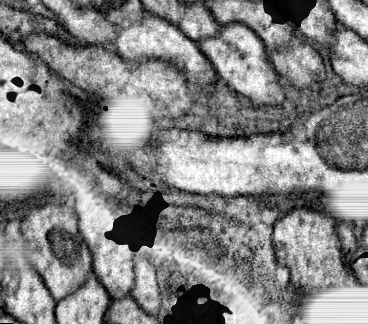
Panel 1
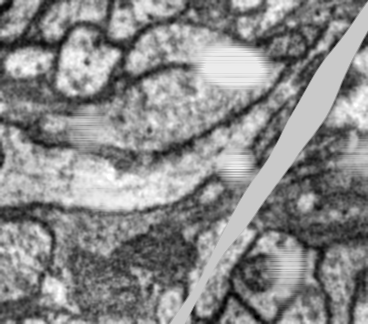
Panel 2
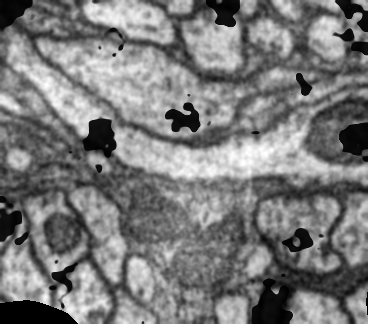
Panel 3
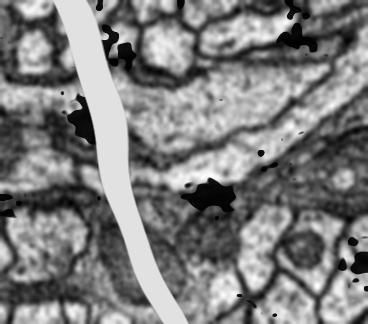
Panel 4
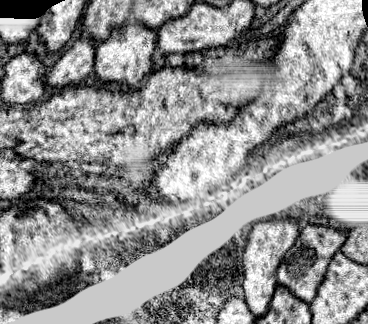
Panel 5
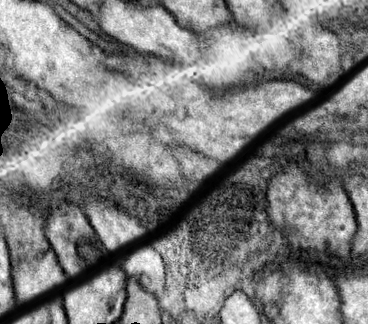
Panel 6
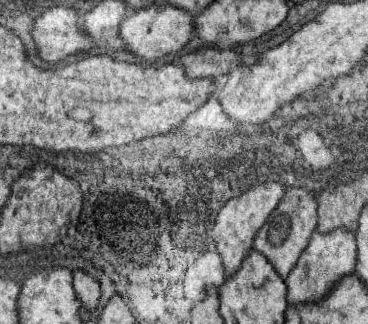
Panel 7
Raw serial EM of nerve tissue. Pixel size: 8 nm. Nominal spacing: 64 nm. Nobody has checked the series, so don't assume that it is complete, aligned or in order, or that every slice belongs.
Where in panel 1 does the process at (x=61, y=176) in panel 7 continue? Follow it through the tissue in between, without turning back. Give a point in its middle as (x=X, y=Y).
(x=316, y=249)

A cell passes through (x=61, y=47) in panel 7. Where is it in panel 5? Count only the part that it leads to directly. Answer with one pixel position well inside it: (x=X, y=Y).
(x=23, y=85)

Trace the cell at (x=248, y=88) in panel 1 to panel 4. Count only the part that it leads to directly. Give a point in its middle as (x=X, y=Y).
(x=170, y=47)

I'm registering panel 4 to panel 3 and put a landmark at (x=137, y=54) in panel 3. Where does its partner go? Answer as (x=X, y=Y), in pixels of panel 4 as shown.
(x=233, y=72)

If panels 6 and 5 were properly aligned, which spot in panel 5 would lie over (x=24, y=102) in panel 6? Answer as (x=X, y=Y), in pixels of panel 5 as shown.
(x=348, y=106)

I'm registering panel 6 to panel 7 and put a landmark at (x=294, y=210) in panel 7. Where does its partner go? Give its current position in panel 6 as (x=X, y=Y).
(x=71, y=226)

